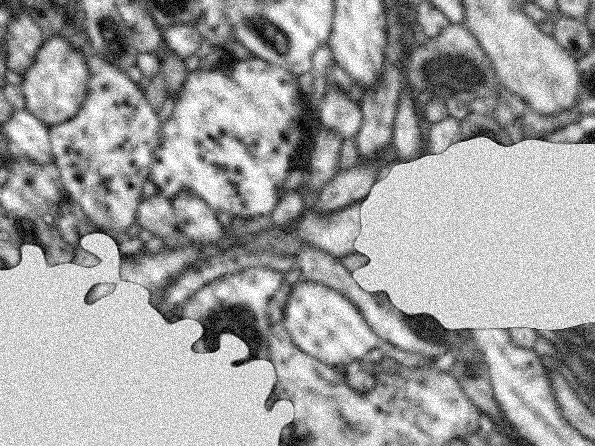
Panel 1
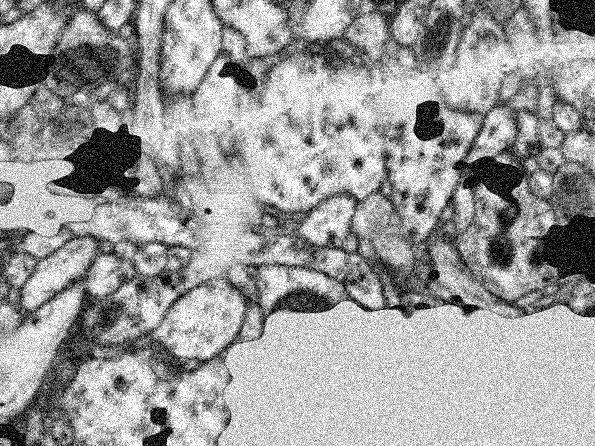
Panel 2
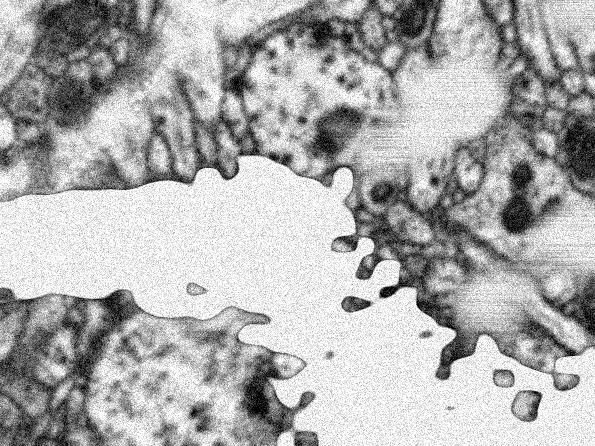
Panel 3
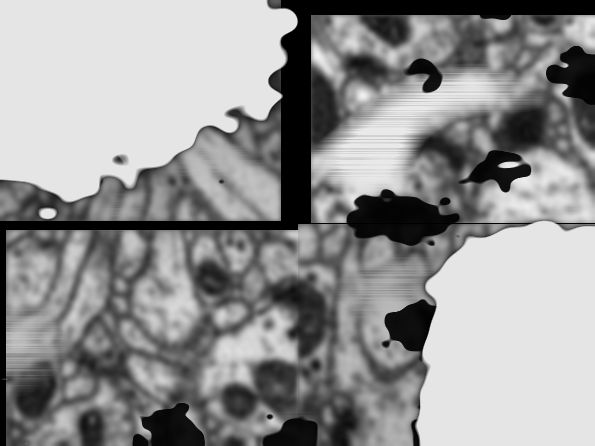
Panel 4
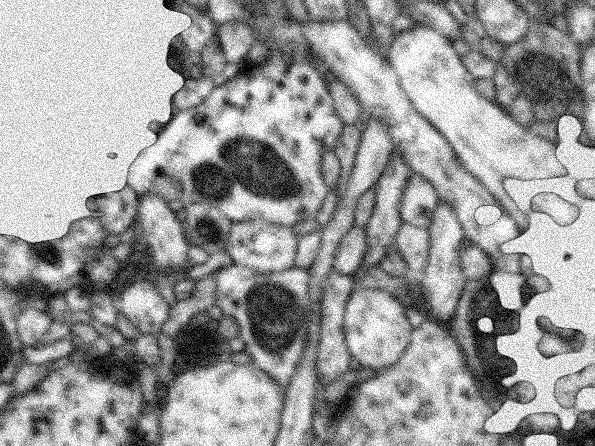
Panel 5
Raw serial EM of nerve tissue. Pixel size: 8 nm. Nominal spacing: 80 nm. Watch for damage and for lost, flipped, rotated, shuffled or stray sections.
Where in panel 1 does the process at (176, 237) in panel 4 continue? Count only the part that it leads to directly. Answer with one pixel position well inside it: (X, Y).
(55, 88)

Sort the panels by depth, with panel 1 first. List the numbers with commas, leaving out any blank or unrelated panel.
1, 2, 3, 4, 5

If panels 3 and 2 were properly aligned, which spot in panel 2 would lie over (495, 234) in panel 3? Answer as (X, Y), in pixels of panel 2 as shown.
(488, 272)

